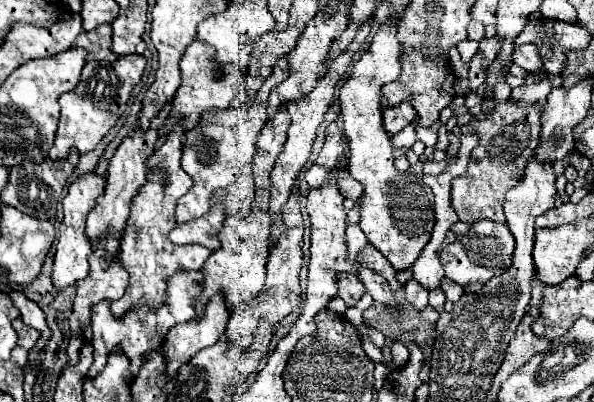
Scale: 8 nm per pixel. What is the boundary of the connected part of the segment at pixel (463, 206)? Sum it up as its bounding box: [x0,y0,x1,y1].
[450,100,540,222]

